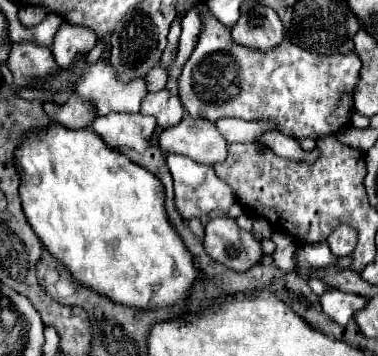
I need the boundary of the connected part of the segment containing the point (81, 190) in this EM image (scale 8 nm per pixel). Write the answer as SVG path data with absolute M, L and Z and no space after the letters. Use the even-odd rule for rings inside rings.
M55 123L53 127L41 131L41 133L27 135L23 139L23 143L17 151L17 167L19 167L19 173L23 177L23 181L19 185L19 193L21 193L21 199L23 199L23 211L27 215L27 221L31 223L31 227L35 229L39 239L43 239L45 249L61 265L65 265L81 285L93 289L99 295L109 297L111 301L117 301L119 305L127 305L127 307L135 307L135 309L165 309L165 307L173 307L173 305L189 299L189 295L193 291L193 285L199 281L201 273L199 273L199 267L195 265L193 253L185 247L181 235L175 231L175 227L167 219L167 213L165 213L165 187L153 173L149 173L141 165L129 161L121 151L109 149L107 145L103 145L101 137L97 137L93 133L93 129L75 131L75 129L67 129L59 123Z

